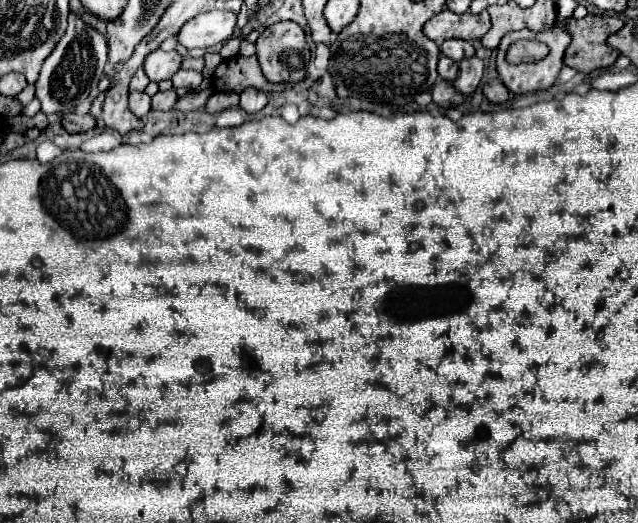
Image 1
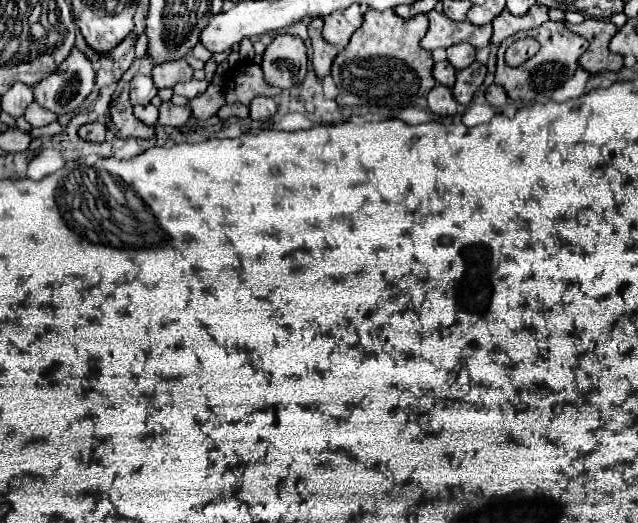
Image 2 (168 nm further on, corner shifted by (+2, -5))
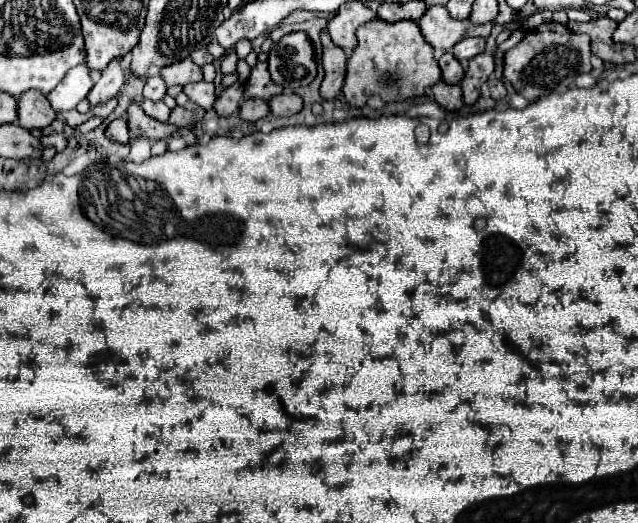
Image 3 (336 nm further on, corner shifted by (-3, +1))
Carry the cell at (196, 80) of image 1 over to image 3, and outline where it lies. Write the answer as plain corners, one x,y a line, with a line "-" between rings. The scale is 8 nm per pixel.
196,82
196,84
188,84
184,88
184,94
198,106
202,106
204,110
210,110
214,106
216,94
214,94
214,84
212,82

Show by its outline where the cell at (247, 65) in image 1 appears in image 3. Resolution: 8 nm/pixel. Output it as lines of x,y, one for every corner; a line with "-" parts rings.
258,62
256,66
252,66
250,78
246,82
246,92
244,98
262,98
262,100
270,100
274,96
282,94
282,86
274,84
268,72
268,64
266,62

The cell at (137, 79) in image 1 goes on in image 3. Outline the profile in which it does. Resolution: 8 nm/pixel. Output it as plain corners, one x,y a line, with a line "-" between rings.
150,76
146,80
146,86
144,86
144,98
150,98
150,100
158,102
158,100
164,100
164,96
166,96
164,80
160,76

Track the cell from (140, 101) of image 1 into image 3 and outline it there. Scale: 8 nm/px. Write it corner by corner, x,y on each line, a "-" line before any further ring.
144,100
142,104
144,112
152,118
156,118
158,122
168,122
170,118
170,108
164,104
164,102
154,102
154,100

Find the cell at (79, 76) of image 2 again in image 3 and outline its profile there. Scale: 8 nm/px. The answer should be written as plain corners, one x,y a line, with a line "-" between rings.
80,64
64,76
64,80
50,92
48,100
56,112
74,110
76,104
86,98
90,88
92,88
90,70
86,64

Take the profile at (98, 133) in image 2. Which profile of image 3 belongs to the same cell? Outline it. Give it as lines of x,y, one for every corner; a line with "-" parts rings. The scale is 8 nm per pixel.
114,120
108,124
106,128
106,138
110,138
112,142
120,142
120,144
128,144
130,142
130,134
128,134
128,124
126,120

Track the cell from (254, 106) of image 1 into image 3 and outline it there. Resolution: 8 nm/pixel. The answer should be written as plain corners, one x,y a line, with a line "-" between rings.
298,94
274,96
268,104
270,104
270,110
274,116
294,116
302,110
302,98

